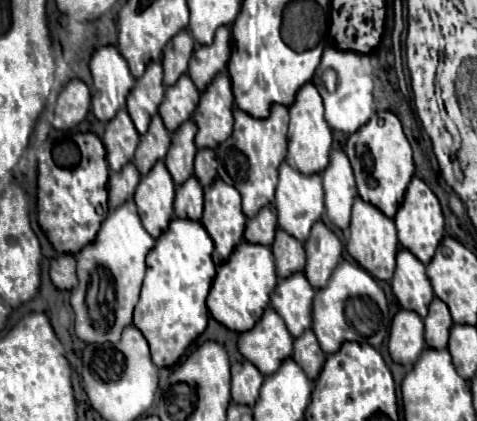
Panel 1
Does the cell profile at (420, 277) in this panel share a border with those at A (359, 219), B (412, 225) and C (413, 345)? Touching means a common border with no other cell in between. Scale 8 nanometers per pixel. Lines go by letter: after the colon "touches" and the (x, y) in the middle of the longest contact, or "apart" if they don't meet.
A: touches (395, 263)
B: touches (413, 254)
C: touches (412, 311)

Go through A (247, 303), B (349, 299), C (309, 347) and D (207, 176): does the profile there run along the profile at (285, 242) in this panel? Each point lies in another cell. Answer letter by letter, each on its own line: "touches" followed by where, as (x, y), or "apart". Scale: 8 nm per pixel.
A: touches (274, 262)
B: apart
C: apart
D: apart

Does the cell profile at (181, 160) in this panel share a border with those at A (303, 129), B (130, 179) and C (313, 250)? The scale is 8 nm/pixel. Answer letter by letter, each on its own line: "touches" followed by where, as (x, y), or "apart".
A: apart
B: apart
C: apart

